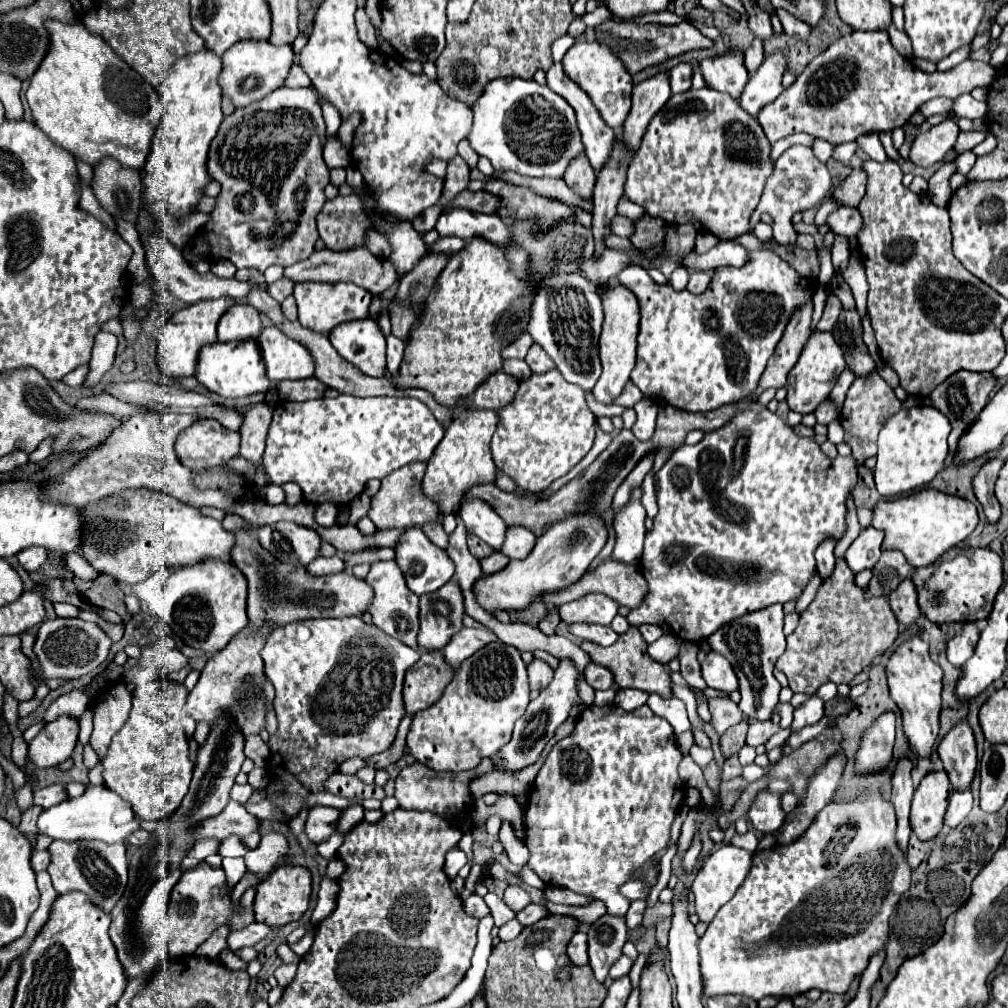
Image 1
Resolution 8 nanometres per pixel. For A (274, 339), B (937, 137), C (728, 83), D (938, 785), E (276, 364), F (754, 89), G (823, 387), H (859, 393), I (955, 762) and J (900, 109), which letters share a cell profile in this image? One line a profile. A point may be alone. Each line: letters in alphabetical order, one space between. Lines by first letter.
A E
B
C
D
F
G
H
I
J

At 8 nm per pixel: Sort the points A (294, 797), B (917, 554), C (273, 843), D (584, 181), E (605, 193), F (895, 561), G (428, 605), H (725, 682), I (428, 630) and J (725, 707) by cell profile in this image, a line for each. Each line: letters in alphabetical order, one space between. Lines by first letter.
A
B
C
D
E
F
G I
H
J

